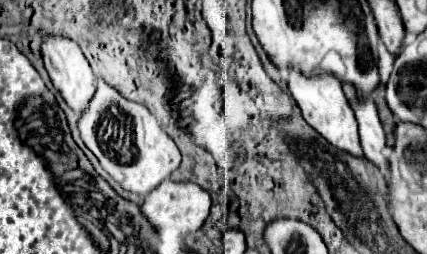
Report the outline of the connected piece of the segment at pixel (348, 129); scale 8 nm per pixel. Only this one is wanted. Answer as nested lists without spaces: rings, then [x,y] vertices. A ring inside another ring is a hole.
[[[288,68],[286,84],[288,84],[288,90],[290,90],[292,98],[296,100],[298,108],[302,110],[304,120],[310,126],[314,126],[316,132],[320,132],[324,138],[328,138],[328,142],[332,142],[332,146],[336,146],[340,150],[348,150],[350,154],[362,156],[360,142],[358,142],[358,124],[356,124],[354,112],[348,106],[348,100],[344,98],[344,92],[342,92],[342,84],[334,74],[326,74],[326,72],[304,74],[298,68]]]

